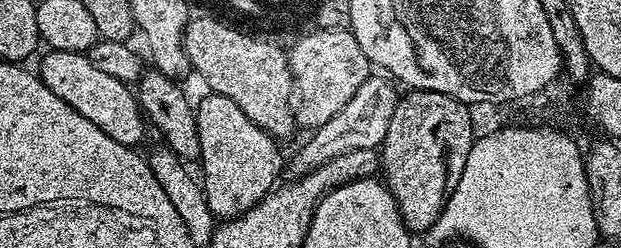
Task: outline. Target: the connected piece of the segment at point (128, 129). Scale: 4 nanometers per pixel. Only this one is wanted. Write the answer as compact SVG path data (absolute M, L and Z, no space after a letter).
M52 51L46 52L47 56L37 66L39 80L65 105L77 109L85 121L93 121L97 129L101 129L113 141L124 143L126 147L134 148L135 143L143 139L143 123L145 127L145 115L139 106L136 92L128 84L117 77L109 77L100 69L96 60L78 51Z

